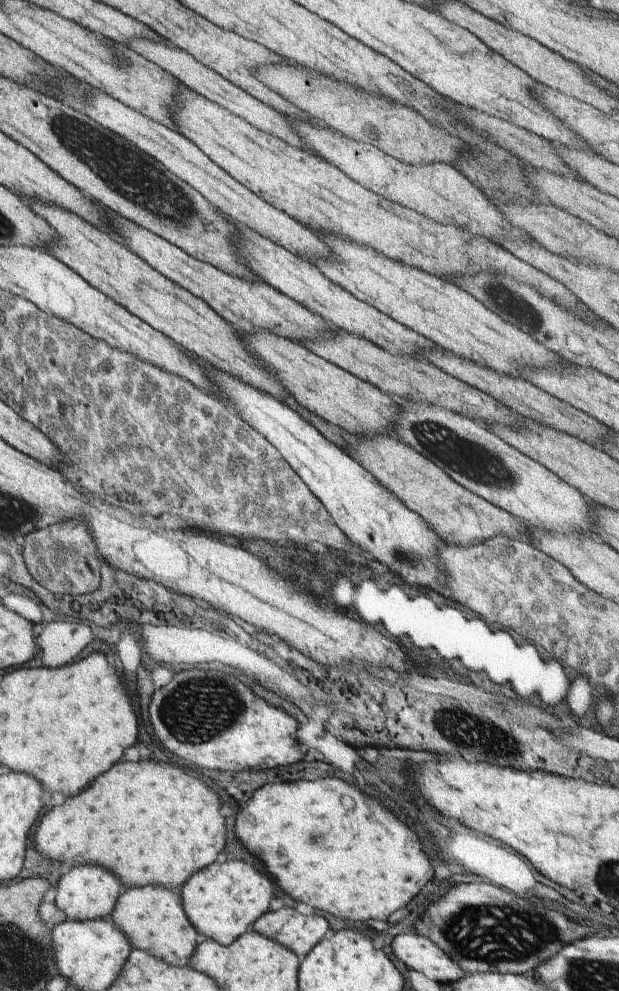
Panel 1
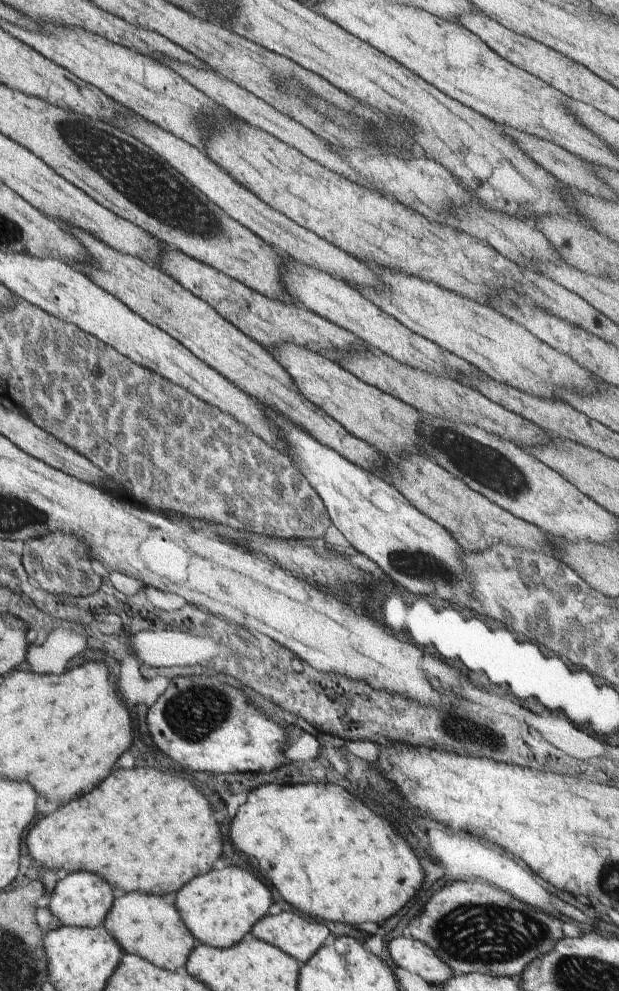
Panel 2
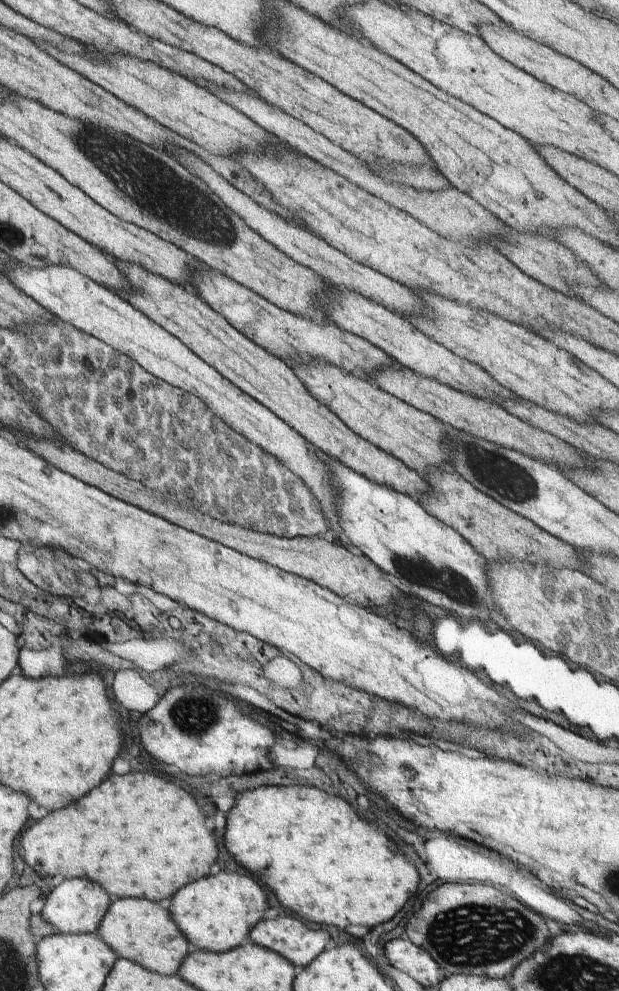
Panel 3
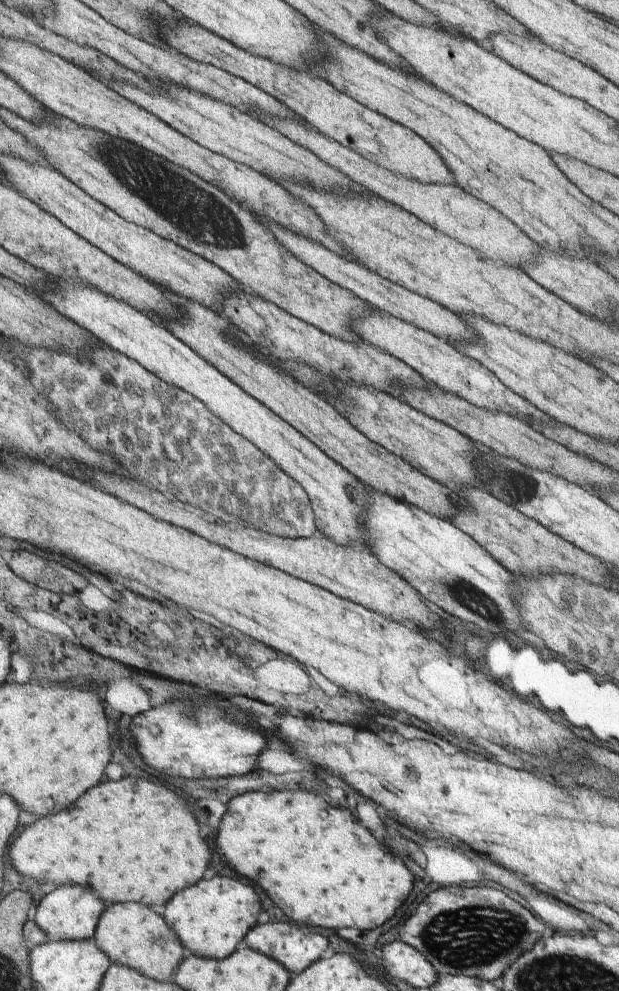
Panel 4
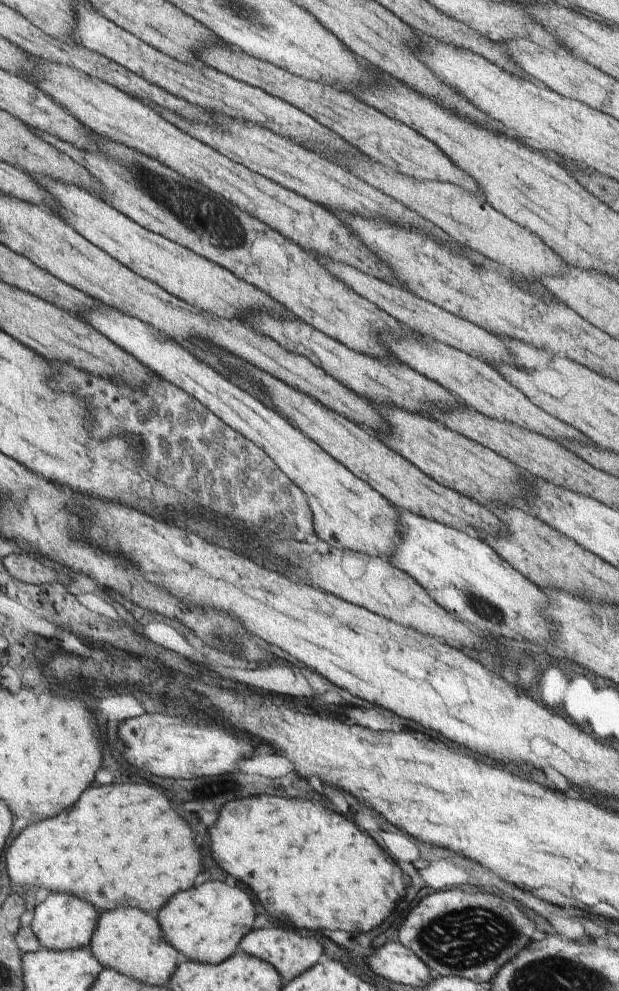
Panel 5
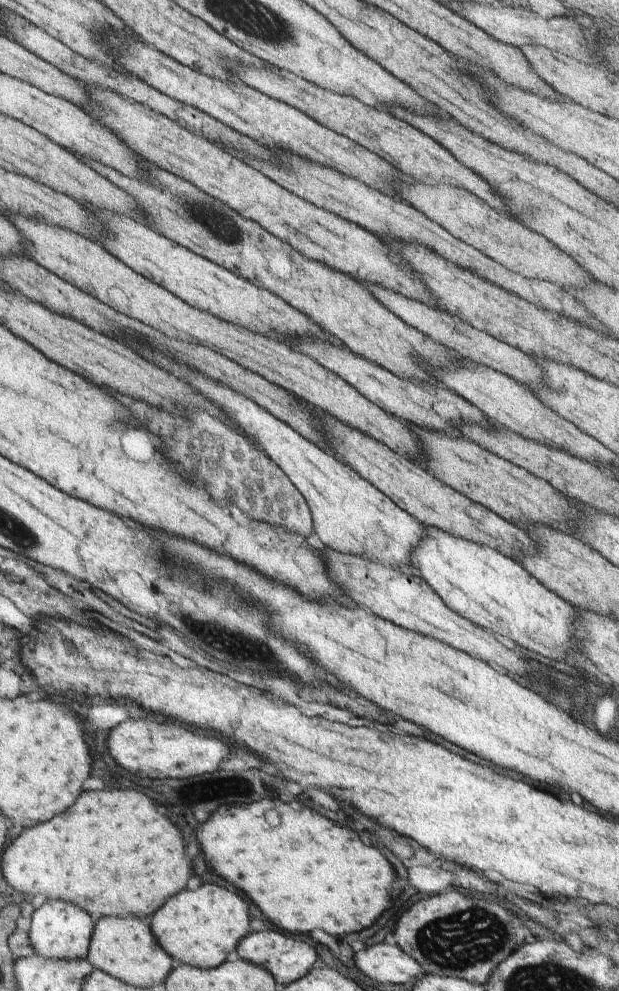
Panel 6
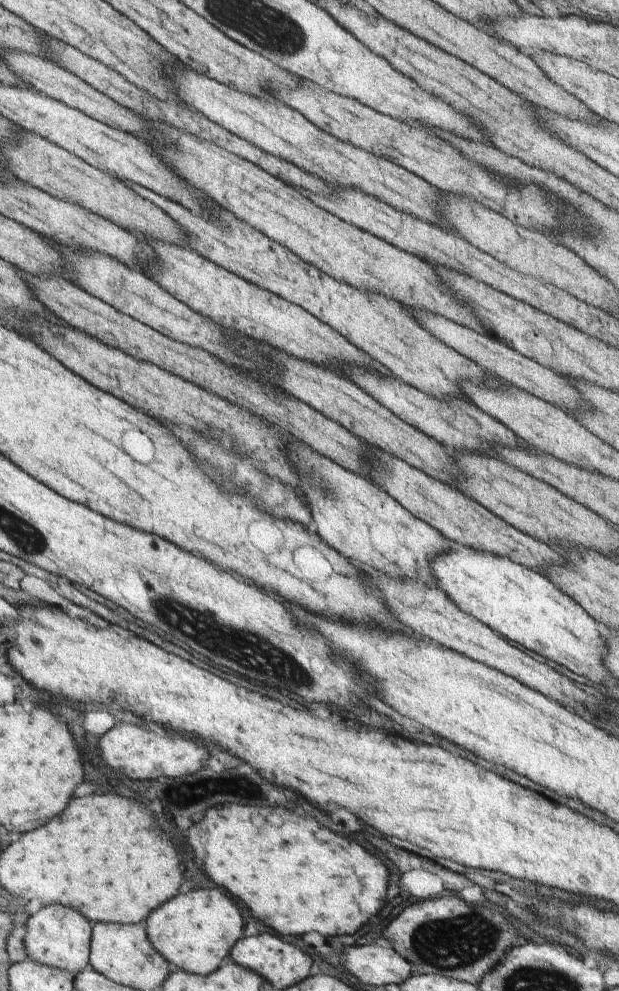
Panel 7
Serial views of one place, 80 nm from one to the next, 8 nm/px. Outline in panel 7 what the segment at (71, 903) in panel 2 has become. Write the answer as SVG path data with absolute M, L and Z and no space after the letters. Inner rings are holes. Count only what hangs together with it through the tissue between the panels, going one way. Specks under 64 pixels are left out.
M62 904L48 905L29 917L25 925L27 933L23 941L30 960L75 975L88 968L93 930L90 921L79 911Z

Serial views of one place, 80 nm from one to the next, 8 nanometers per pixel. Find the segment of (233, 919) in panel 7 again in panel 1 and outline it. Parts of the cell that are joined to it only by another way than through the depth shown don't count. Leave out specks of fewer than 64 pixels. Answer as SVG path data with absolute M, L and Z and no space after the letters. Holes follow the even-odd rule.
M223 859L194 874L183 885L181 894L185 913L201 939L214 939L222 946L231 945L250 930L257 918L270 911L274 898L272 882L264 874L243 860Z

